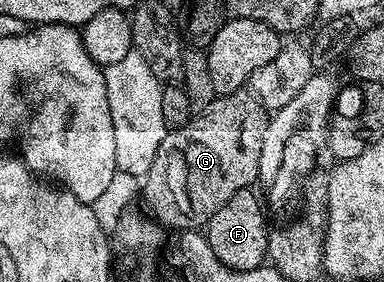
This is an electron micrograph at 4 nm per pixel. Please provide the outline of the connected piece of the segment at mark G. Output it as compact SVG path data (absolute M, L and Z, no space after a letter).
M240 92L238 94L225 94L214 98L209 104L209 108L198 111L190 121L187 121L185 124L186 130L168 129L164 139L161 140L160 147L157 148L156 156L154 156L147 174L141 178L141 184L143 184L143 202L151 209L148 210L150 217L154 218L155 221L164 228L176 226L176 231L179 232L184 230L199 230L200 228L206 227L209 219L211 219L232 196L237 192L248 189L248 187L252 185L250 182L252 181L252 183L254 183L256 179L258 179L258 158L261 156L262 137L265 136L268 119L268 111L260 106L256 98L251 97L250 93Z

